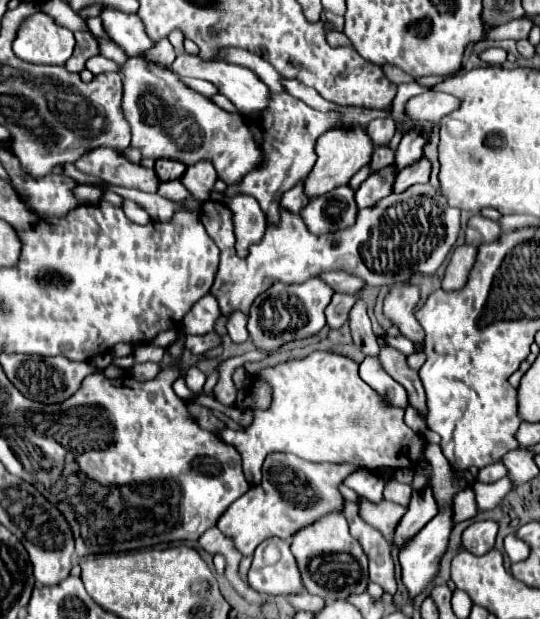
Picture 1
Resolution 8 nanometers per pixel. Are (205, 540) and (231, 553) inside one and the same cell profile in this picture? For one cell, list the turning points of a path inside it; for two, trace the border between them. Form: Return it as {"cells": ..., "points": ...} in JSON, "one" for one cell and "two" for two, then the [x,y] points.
{"cells":"one","points":[[218,543]]}

